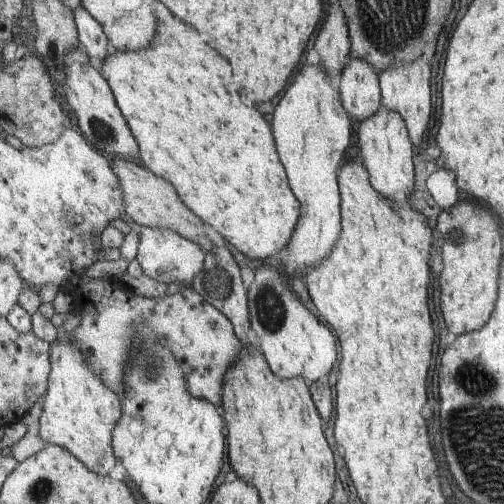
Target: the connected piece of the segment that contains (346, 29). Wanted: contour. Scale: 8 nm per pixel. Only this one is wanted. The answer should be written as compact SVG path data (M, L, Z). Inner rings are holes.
M340 2L331 4L331 12L321 23L313 48L319 54L326 71L339 81L352 50L350 26Z

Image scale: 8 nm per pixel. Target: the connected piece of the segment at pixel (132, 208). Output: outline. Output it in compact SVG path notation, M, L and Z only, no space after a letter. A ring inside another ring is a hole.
M110 157L110 164L118 176L119 184L123 191L126 214L141 227L157 227L162 229L175 229L184 237L199 243L205 252L213 247L213 242L205 234L205 226L200 216L197 216L181 200L177 189L163 177L151 172L145 166L135 165L135 162L123 157ZM202 220L202 221L201 221Z

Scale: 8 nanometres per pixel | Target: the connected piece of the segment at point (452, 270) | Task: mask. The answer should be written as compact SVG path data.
M460 198L451 208L440 209L436 218L436 228L441 230L443 244L441 246L442 269L439 273L439 308L444 324L451 334L462 335L478 331L486 324L493 314L493 302L497 302L498 272L499 272L499 252L501 252L501 238L497 232L497 224L493 220L493 214L489 214L489 209L481 206L474 200Z

